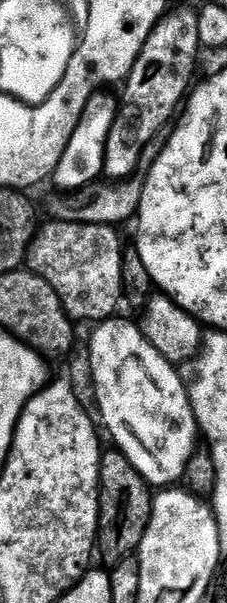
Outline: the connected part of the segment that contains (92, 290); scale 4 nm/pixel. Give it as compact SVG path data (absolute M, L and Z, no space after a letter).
M50 220L43 230L41 227L35 233L34 240L30 243L28 262L29 265L34 265L31 266L33 273L43 278L56 291L59 299L66 300L66 297L70 297L74 301L69 303L68 310L75 319L87 318L90 324L97 324L119 313L118 305L126 290L126 262L122 259L122 238L118 232L112 226Z

